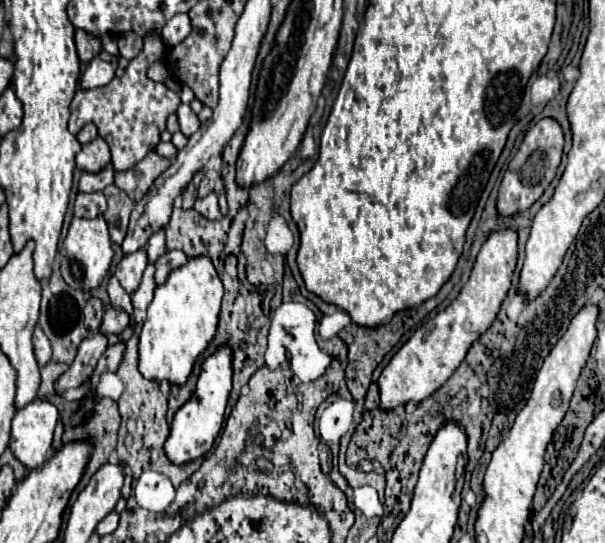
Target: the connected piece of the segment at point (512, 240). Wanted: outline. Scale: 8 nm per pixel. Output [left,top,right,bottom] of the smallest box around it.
[378,230,518,412]

